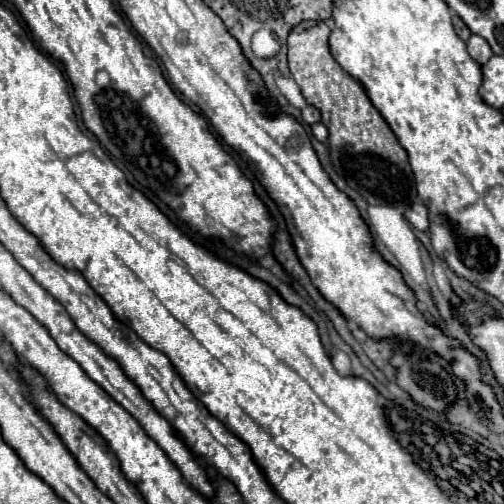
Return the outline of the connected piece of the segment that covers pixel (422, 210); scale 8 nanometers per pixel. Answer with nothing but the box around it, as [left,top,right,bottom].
[404,203,428,231]

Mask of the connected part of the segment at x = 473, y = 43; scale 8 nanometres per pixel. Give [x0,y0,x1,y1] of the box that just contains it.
[468,35,492,65]

